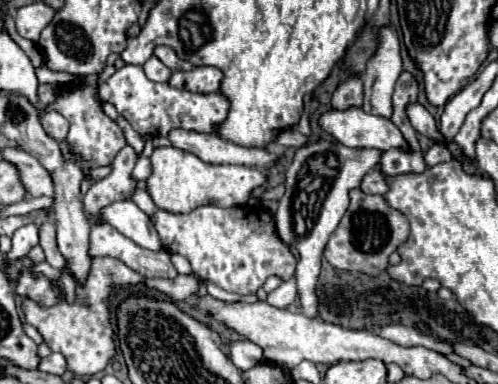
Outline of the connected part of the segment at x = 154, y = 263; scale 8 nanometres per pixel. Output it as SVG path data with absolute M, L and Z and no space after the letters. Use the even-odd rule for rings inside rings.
M98 222L90 232L90 256L112 256L122 260L128 268L136 270L146 278L174 278L178 276L176 268L170 262L166 250L150 252L130 238L122 236L116 228L106 222Z

